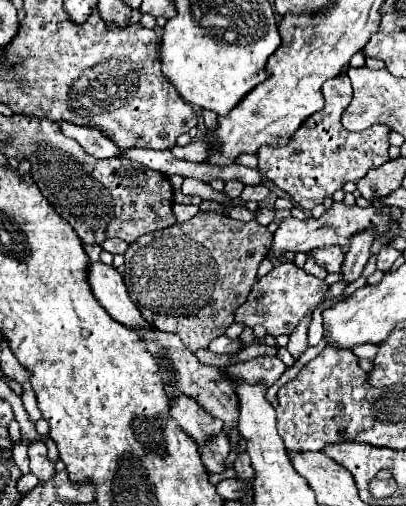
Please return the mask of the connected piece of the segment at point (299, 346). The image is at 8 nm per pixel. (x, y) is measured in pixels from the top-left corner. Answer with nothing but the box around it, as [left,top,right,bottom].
[287,305,319,362]

